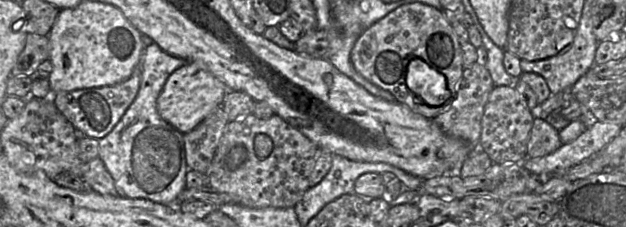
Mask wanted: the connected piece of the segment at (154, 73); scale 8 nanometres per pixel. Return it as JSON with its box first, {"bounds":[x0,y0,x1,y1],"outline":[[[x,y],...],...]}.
{"bounds":[98,42,189,207],"outline":[[[153,42],[144,49],[140,64],[138,94],[113,130],[98,140],[98,157],[114,180],[117,196],[178,207],[178,198],[186,188],[189,170],[184,134],[160,117],[157,99],[170,75],[188,61],[166,53]]]}

